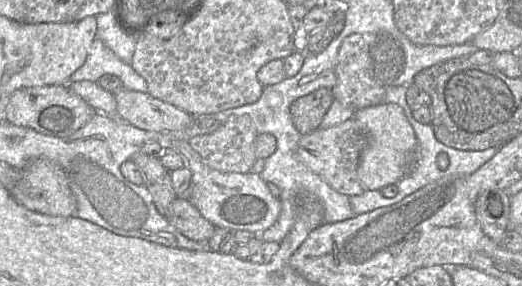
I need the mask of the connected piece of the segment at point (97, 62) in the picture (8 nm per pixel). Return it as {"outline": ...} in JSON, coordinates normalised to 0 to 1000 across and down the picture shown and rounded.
{"outline":[[[182,129],[178,140],[167,199],[155,234],[151,234],[132,269],[130,290],[146,283],[174,283],[184,287],[192,269],[203,259],[213,259],[226,269],[238,311],[284,325],[282,290],[261,248],[251,224],[243,224],[228,206],[190,133]]]}

